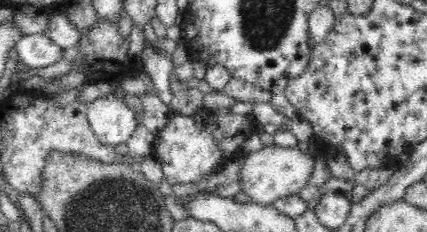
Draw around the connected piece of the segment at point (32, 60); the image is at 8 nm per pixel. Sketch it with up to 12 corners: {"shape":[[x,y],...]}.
{"shape":[[43,34],[16,40],[17,62],[30,69],[57,62],[63,49]]}

